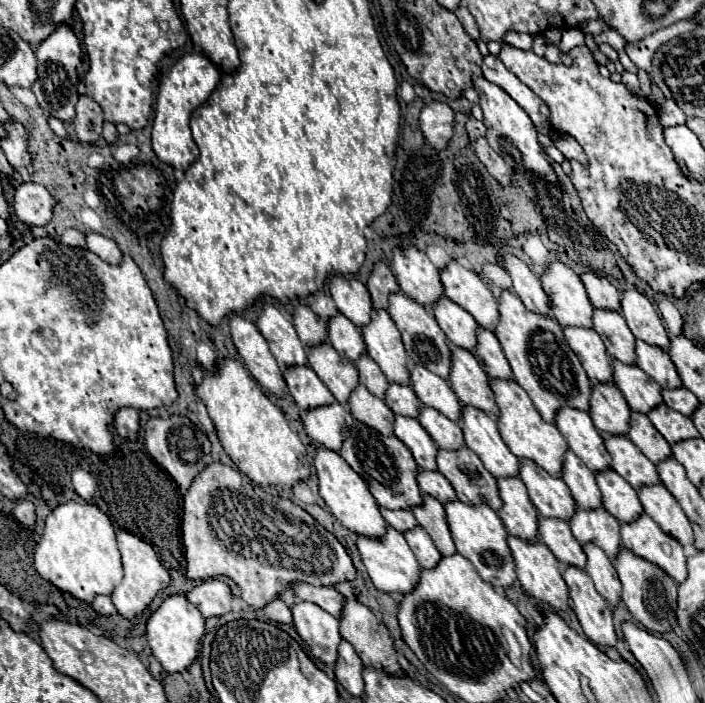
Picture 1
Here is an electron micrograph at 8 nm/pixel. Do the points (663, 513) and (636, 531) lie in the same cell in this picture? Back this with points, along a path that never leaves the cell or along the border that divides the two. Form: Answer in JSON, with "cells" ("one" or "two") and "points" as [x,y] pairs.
{"cells":"two","points":[[644,513],[650,516],[665,534],[673,536],[686,549]]}

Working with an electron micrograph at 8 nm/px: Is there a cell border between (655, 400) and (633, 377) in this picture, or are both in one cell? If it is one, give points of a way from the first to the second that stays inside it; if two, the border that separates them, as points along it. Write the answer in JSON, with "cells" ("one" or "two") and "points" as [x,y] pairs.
{"cells":"one","points":[[642,389]]}

